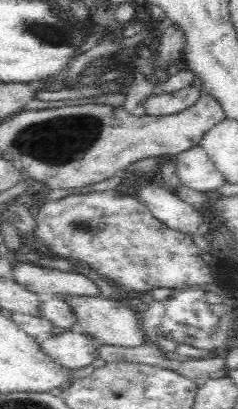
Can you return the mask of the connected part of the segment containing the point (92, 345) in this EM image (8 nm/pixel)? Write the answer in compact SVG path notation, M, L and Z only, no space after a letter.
M66 331L39 341L46 357L71 371L85 368L97 358L96 342L82 331Z

